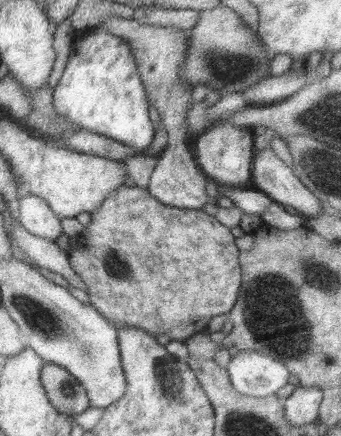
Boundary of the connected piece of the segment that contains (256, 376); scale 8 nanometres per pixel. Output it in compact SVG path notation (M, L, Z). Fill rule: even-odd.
M256 349L239 351L228 369L235 388L255 398L278 394L293 375L286 363Z

